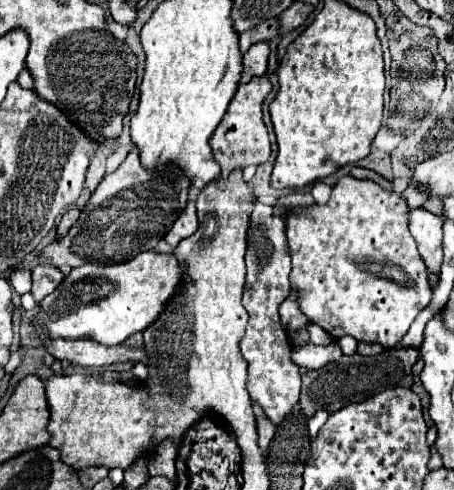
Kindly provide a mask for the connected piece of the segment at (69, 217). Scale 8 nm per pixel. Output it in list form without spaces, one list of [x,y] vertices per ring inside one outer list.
[[[78,209],[66,211],[66,213],[64,213],[64,217],[62,217],[62,219],[60,219],[60,223],[58,223],[58,235],[66,235],[66,231],[76,223],[78,215],[80,215],[80,211],[78,211]]]

